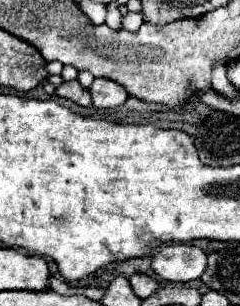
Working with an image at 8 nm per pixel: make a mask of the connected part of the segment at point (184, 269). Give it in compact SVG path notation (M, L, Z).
M189 244L161 246L153 256L153 272L167 282L189 282L203 274L207 266L207 256L201 248Z

